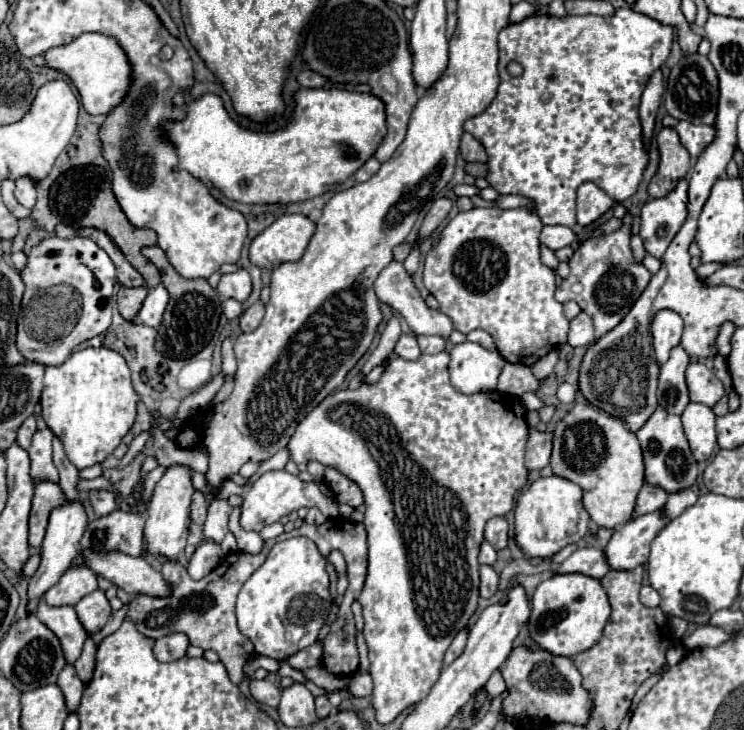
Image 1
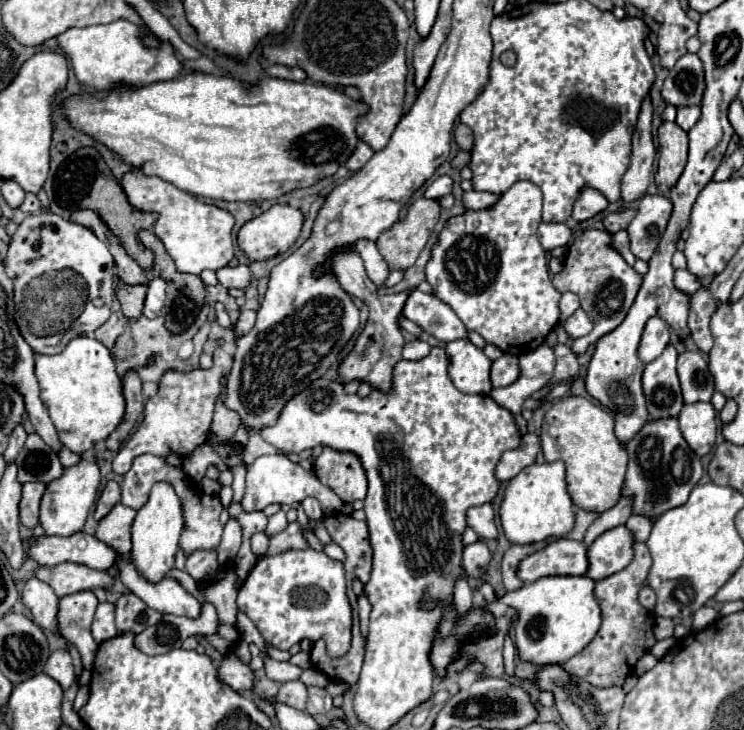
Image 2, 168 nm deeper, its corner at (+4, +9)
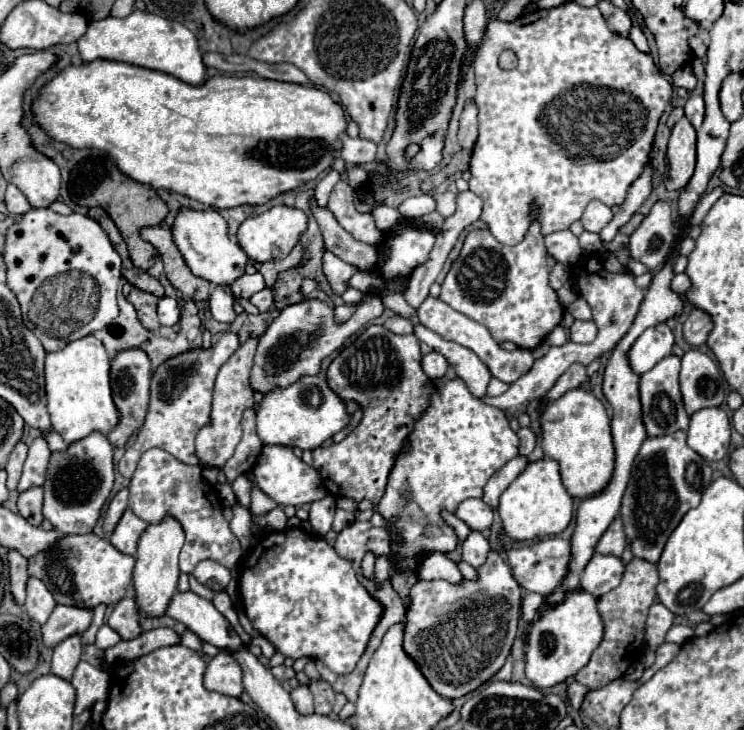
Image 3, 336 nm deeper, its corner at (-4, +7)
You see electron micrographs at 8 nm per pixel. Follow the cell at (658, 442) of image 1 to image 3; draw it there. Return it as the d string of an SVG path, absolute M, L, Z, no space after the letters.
M685 431L647 437L635 457L637 467L633 467L627 491L623 495L621 517L627 541L631 543L635 557L651 563L659 561L667 535L671 535L671 531L679 525L679 519L689 509L699 505L701 493L713 479L709 463L685 443L685 437Z

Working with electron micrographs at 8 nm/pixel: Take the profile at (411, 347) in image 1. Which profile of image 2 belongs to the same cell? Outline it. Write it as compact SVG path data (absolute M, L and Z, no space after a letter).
M415 339L415 341L411 341L411 343L405 345L405 349L403 349L403 359L407 359L407 361L419 361L419 359L427 357L429 351L431 351L431 347L429 347L425 341Z

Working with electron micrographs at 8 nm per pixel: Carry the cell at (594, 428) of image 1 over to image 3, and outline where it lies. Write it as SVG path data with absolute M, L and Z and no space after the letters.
M571 389L557 401L541 405L543 453L561 465L561 481L571 497L589 499L599 495L611 481L615 469L615 447L611 435L611 421L605 405L587 389Z

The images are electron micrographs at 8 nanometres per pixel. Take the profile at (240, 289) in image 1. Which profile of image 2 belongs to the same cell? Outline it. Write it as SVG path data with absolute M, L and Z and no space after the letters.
M237 265L237 267L223 267L217 271L217 279L223 287L239 287L245 289L251 281L251 271L247 265Z

